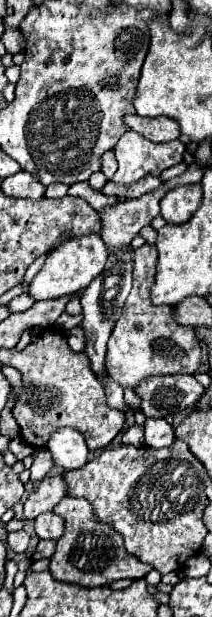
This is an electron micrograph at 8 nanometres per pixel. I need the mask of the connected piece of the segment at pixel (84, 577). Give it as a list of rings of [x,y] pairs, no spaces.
[[[64,497],[54,507],[54,513],[66,521],[64,535],[56,541],[56,551],[50,557],[50,573],[54,579],[82,587],[106,587],[118,579],[142,579],[152,571],[148,563],[142,563],[124,549],[118,531],[96,519],[92,505],[88,505],[86,499]]]

